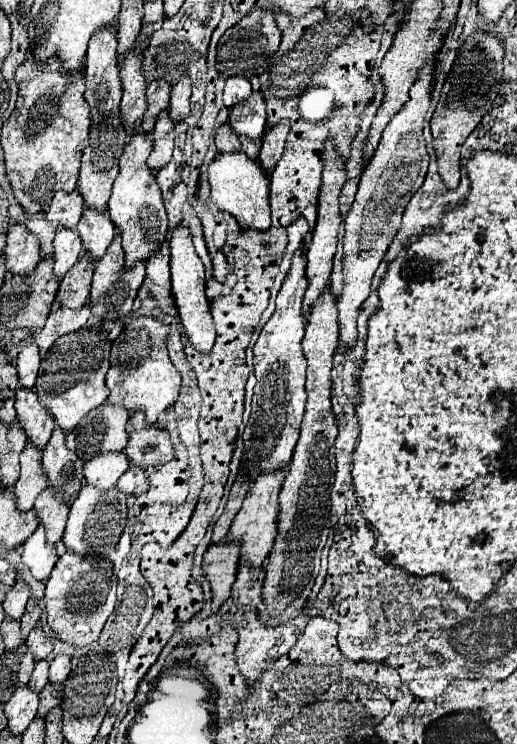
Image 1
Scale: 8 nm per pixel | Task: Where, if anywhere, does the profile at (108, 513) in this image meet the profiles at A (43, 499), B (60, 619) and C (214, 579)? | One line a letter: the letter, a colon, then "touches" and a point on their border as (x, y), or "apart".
A: touches (66, 521)
B: touches (85, 556)
C: apart

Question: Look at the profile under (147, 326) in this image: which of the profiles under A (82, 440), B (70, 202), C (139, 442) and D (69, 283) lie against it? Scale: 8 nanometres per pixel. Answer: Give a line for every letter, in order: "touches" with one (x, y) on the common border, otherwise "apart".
A: touches (119, 405)
B: apart
C: touches (144, 418)
D: apart

